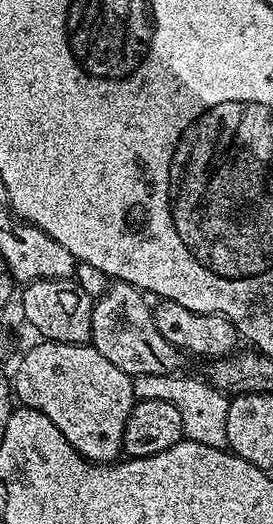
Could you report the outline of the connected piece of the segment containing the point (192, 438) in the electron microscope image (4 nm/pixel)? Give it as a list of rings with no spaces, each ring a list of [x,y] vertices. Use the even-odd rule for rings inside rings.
[[[185,372],[174,374],[138,374],[133,377],[134,392],[137,399],[166,400],[178,408],[182,416],[182,428],[187,441],[206,444],[206,448],[225,449],[226,440],[226,412],[230,401],[229,395],[223,394],[218,387],[203,377],[190,378]]]

